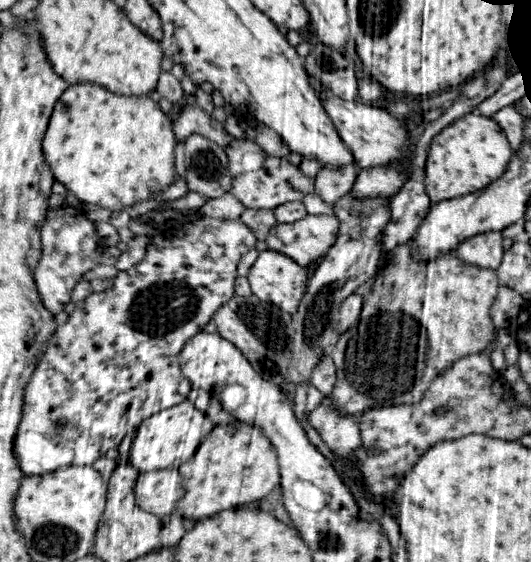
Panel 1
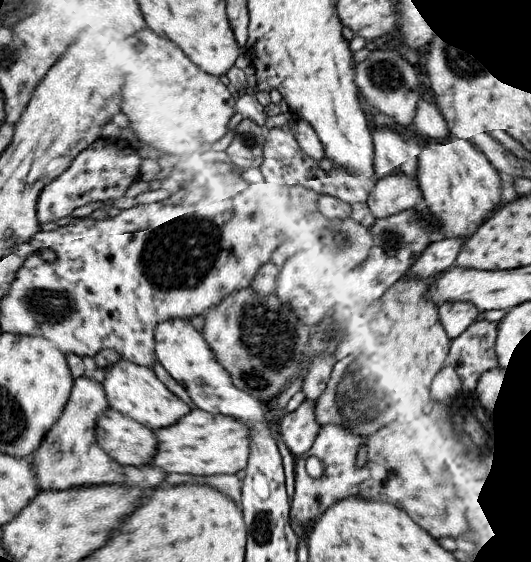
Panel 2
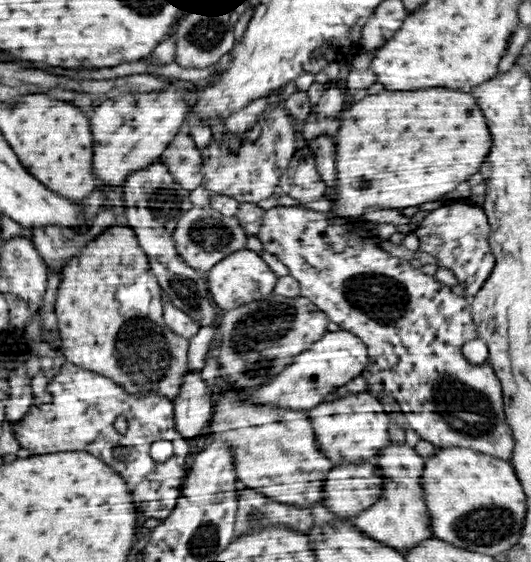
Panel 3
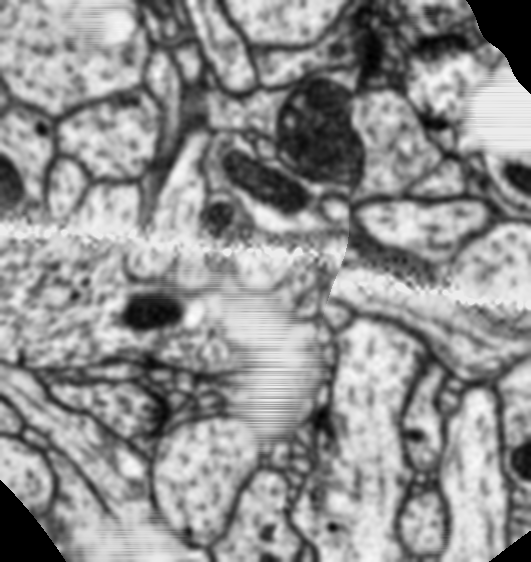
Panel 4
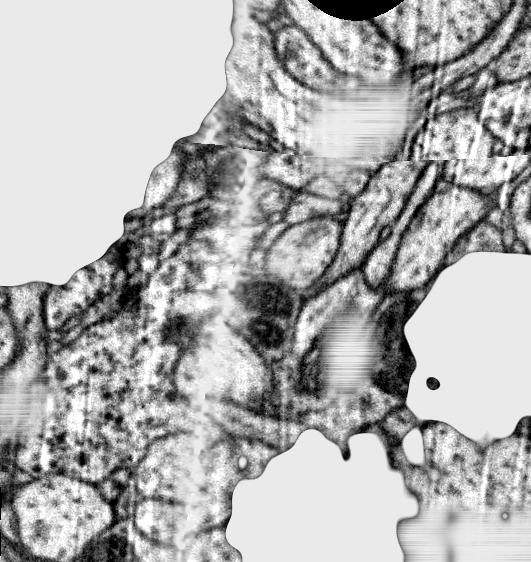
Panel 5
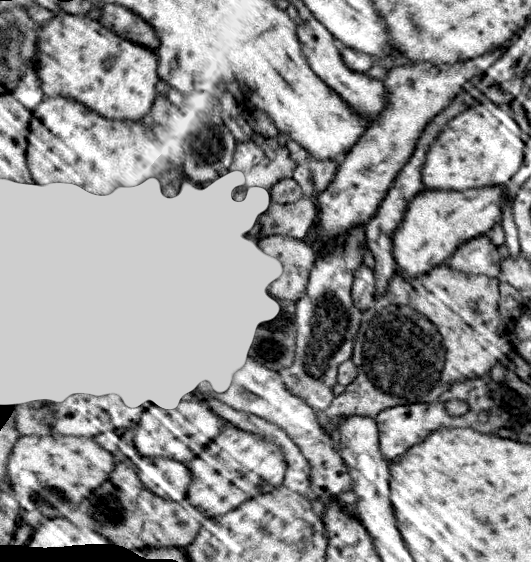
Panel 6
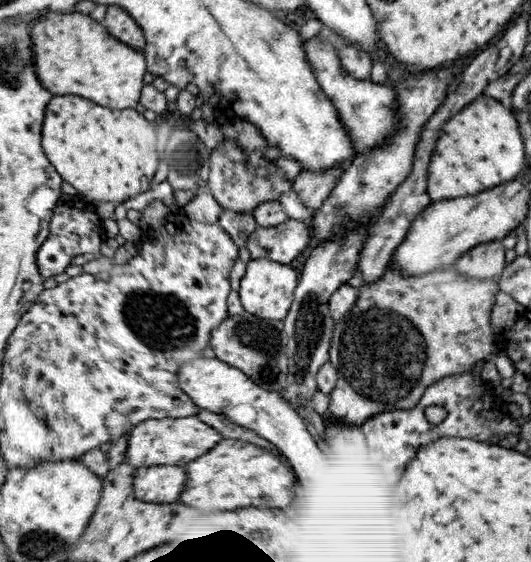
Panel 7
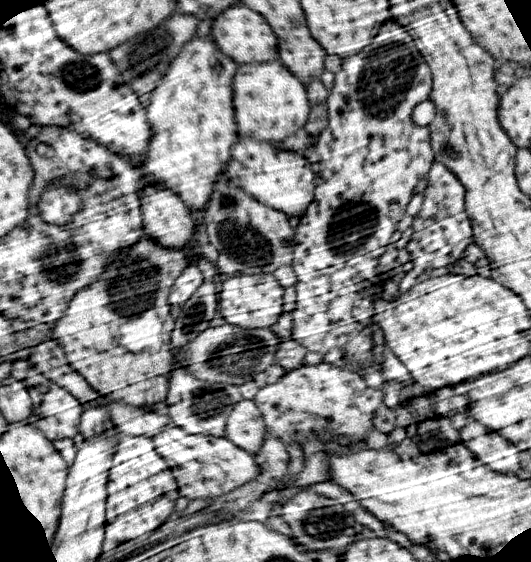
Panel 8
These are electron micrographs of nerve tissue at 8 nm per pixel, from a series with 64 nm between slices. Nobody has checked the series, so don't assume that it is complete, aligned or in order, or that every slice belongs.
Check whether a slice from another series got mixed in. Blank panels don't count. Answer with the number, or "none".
none

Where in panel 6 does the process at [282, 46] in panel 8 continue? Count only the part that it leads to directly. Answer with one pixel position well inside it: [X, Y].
[129, 514]

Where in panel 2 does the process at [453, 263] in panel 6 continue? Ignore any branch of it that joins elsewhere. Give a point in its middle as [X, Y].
[458, 318]

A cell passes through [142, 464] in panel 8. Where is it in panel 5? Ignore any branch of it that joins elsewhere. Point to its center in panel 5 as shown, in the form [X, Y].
[451, 150]

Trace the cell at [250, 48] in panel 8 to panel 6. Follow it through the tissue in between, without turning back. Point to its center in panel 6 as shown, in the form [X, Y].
[171, 480]

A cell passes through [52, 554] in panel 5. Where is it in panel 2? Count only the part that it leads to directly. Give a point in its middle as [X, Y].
[21, 388]

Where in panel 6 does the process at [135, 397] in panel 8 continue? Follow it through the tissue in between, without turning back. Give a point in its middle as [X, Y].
[415, 346]

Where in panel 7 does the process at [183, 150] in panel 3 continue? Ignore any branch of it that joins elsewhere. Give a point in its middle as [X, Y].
[316, 189]

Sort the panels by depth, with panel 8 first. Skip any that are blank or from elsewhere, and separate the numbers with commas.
8, 3, 2, 1, 7, 6, 4, 5

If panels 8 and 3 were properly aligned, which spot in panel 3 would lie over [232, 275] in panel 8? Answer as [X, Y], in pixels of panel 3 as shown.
[231, 311]

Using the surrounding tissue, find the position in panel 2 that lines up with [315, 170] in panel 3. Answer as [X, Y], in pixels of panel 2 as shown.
[239, 144]

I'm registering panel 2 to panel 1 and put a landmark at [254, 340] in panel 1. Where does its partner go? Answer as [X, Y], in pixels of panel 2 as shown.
[243, 350]

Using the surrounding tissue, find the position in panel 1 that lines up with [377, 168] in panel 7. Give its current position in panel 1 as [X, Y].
[380, 174]

